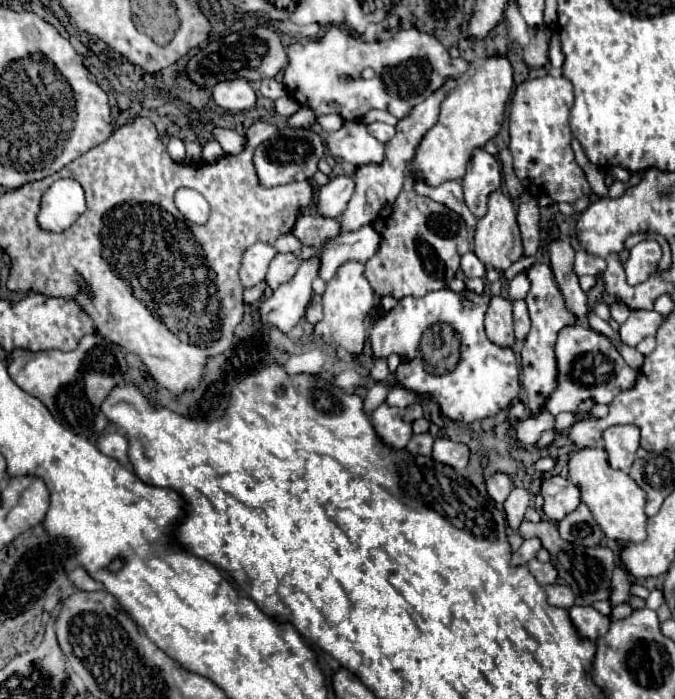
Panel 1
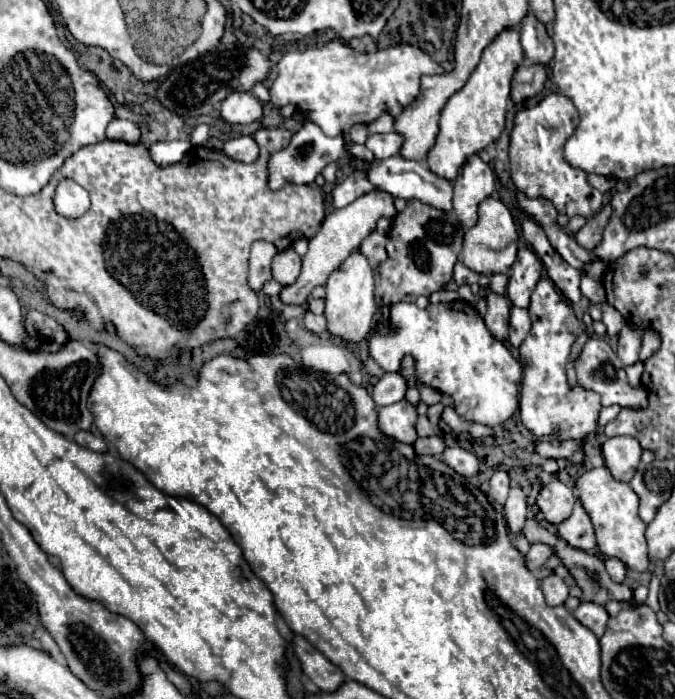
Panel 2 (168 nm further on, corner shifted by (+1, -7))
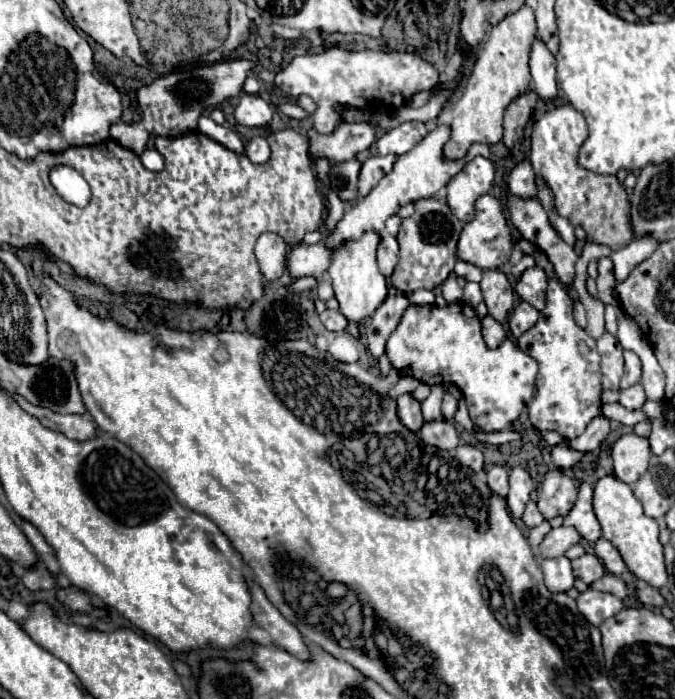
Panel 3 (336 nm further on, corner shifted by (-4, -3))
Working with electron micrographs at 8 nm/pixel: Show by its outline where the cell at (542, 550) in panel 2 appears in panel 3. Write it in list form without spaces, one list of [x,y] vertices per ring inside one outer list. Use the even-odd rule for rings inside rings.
[[[561,526],[561,528],[553,528],[545,540],[541,542],[539,546],[539,556],[541,558],[557,558],[557,556],[563,556],[569,546],[575,546],[581,542],[581,536],[575,528],[567,528],[567,526]]]

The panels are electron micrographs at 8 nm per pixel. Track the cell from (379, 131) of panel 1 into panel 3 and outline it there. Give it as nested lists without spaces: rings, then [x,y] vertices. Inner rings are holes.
[[[405,122],[389,132],[385,132],[377,142],[375,142],[375,148],[377,148],[377,154],[385,156],[385,154],[405,154],[409,152],[415,142],[417,142],[417,136],[425,136],[427,134],[427,126],[421,124],[421,122]]]

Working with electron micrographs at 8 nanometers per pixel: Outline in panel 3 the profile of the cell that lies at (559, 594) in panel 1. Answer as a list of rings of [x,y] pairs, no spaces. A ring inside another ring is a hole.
[[[567,556],[551,558],[541,562],[545,586],[551,592],[567,592],[573,586],[573,572],[571,572],[571,562]]]

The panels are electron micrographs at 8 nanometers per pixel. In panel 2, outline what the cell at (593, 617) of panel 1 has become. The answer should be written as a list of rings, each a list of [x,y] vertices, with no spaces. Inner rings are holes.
[[[584,602],[574,610],[574,618],[600,638],[604,634],[604,630],[606,630],[606,624],[608,624],[610,616],[604,610],[604,606],[598,606],[598,604],[592,604],[592,602]]]

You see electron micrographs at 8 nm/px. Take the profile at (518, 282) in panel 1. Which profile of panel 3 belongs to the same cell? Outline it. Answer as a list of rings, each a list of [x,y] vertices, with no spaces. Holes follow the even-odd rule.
[[[539,266],[525,270],[517,284],[517,294],[537,310],[545,308],[545,290],[547,290],[547,276]]]

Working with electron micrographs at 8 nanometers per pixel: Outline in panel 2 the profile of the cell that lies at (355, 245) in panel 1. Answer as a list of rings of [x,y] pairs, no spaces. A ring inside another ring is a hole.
[[[376,230],[362,242],[362,246],[358,248],[370,262],[372,268],[376,268],[380,262],[386,260],[386,250],[384,250],[384,236],[378,234]]]

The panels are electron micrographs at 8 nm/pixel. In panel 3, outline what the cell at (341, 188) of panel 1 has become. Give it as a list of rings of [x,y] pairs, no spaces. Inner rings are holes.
[[[389,154],[389,156],[369,156],[365,162],[363,162],[363,168],[361,168],[361,176],[359,176],[359,198],[367,196],[375,186],[377,182],[391,172],[393,164],[395,164],[397,156]]]

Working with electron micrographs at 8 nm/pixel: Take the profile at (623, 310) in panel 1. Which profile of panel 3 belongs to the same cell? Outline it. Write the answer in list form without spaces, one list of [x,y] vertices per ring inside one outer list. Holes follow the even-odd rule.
[[[605,306],[605,328],[609,334],[617,332],[617,308],[615,306]]]

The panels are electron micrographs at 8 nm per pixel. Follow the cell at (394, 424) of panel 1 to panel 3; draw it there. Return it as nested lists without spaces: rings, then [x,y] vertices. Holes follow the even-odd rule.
[[[403,394],[397,398],[397,412],[399,412],[401,422],[413,432],[419,432],[421,426],[425,424],[421,416],[421,402],[415,400],[411,394]]]

